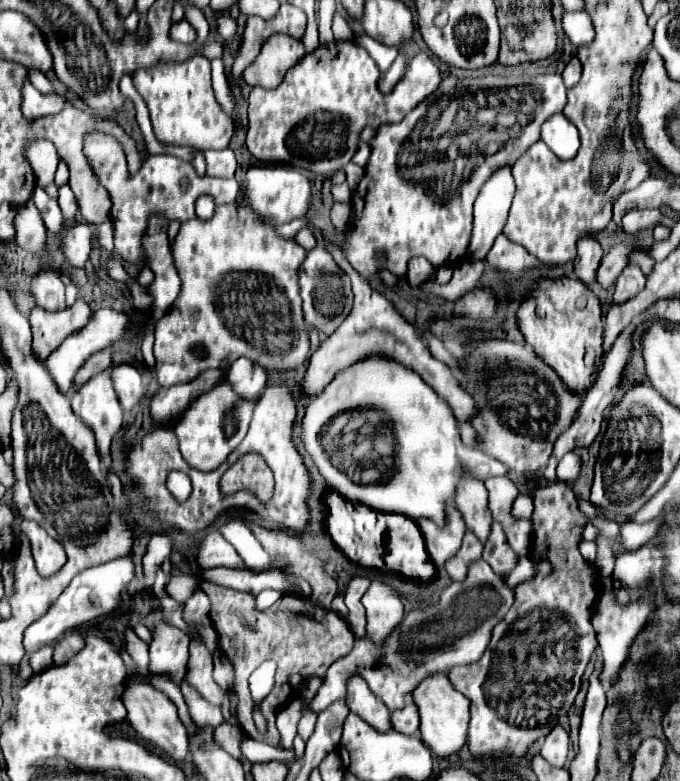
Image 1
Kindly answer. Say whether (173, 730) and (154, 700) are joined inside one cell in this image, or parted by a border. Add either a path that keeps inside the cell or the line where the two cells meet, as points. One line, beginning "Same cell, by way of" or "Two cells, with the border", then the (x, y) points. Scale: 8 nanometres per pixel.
Same cell, by way of (167, 713)

